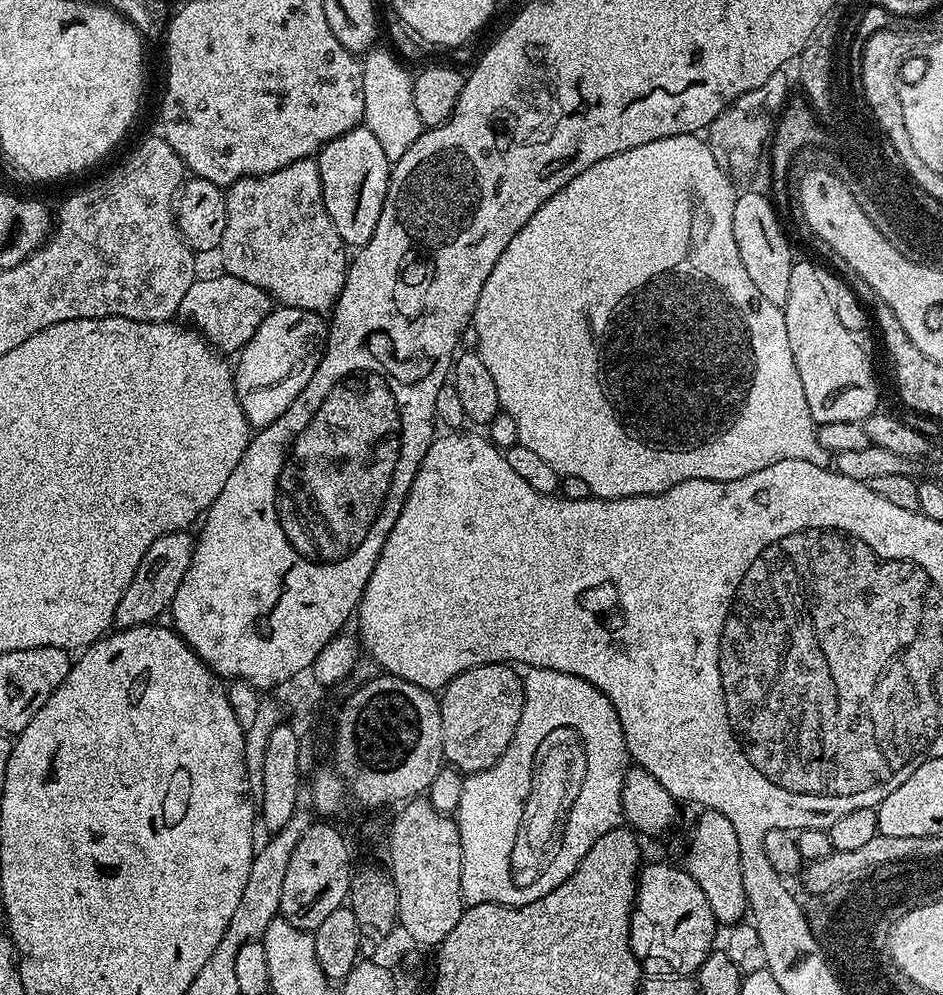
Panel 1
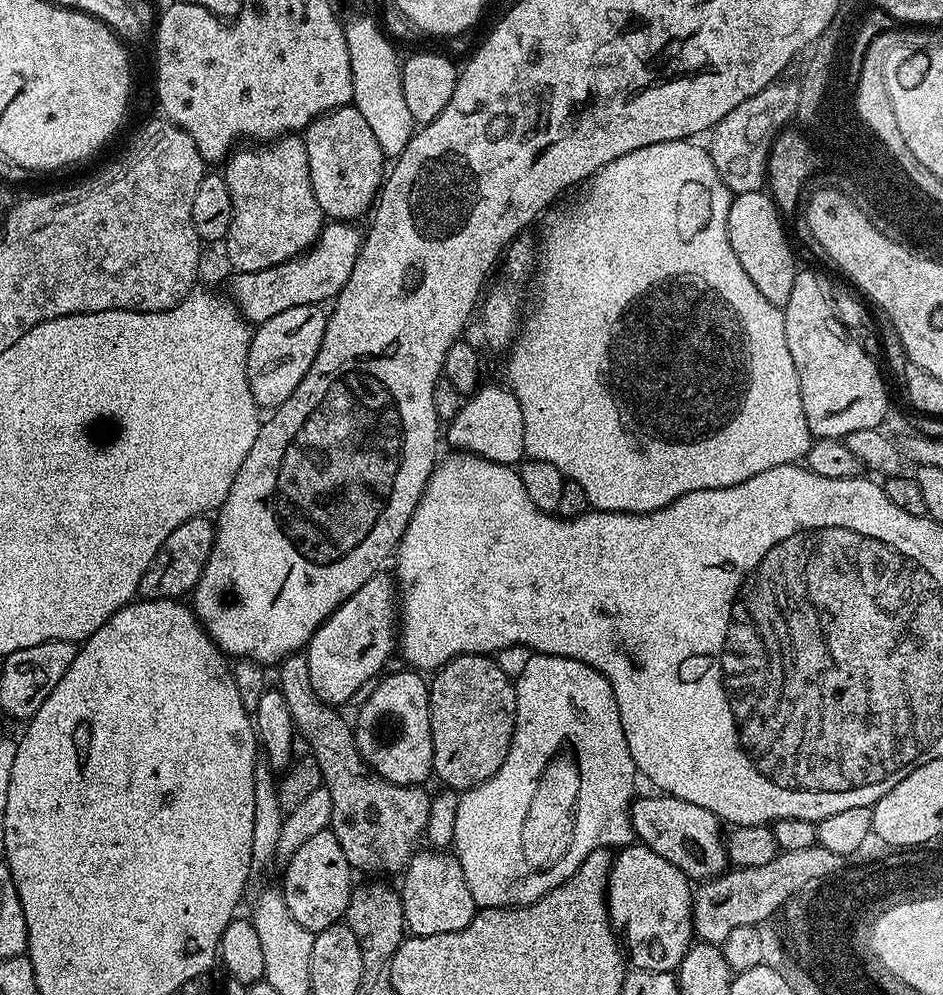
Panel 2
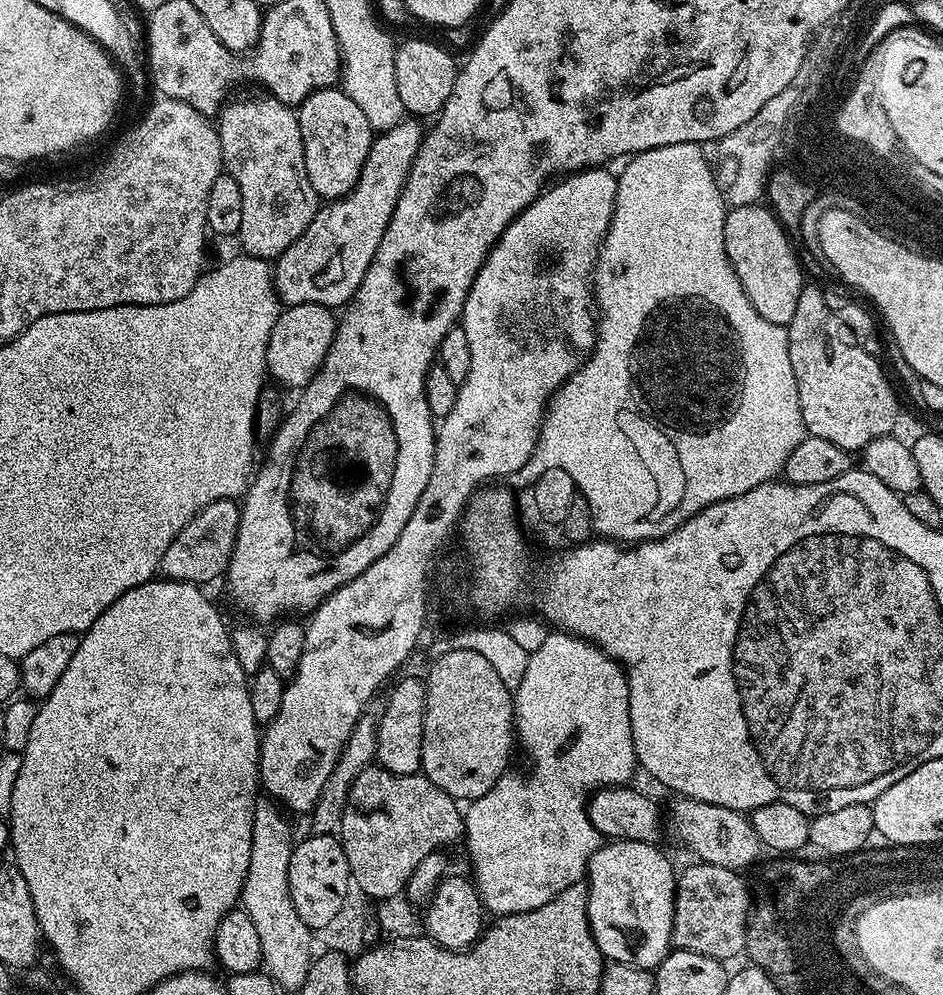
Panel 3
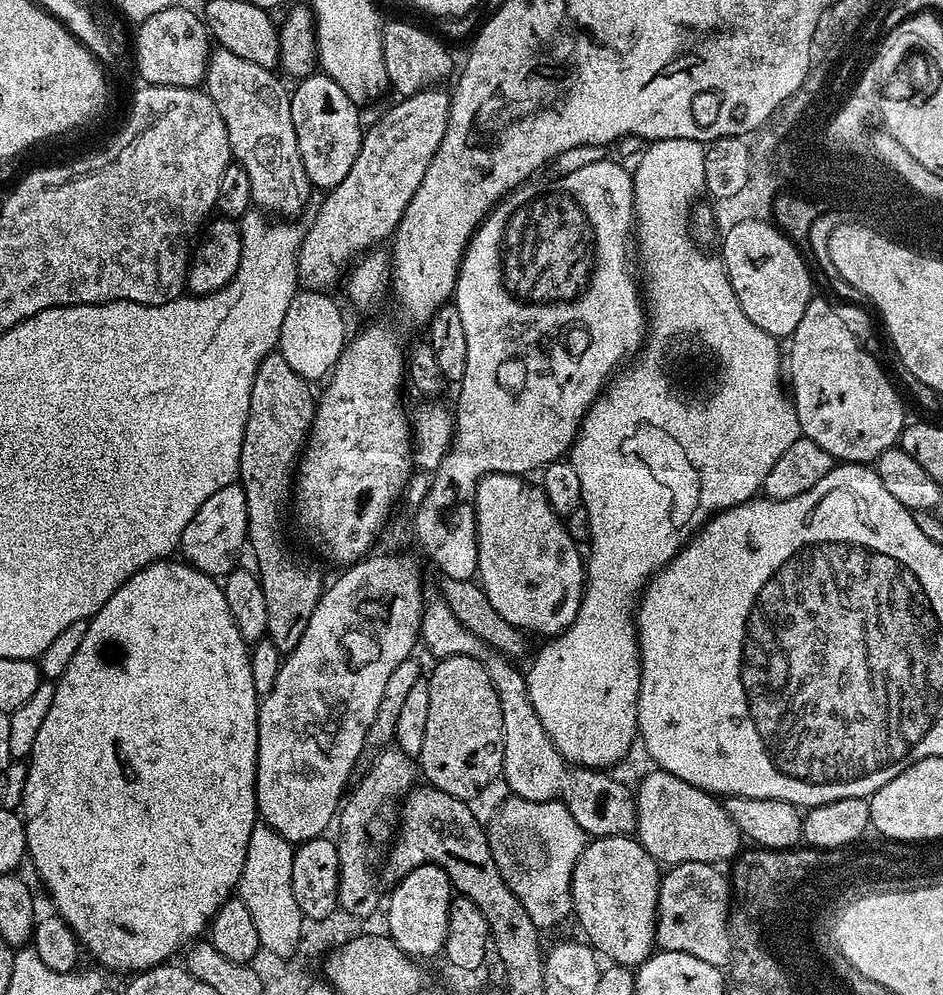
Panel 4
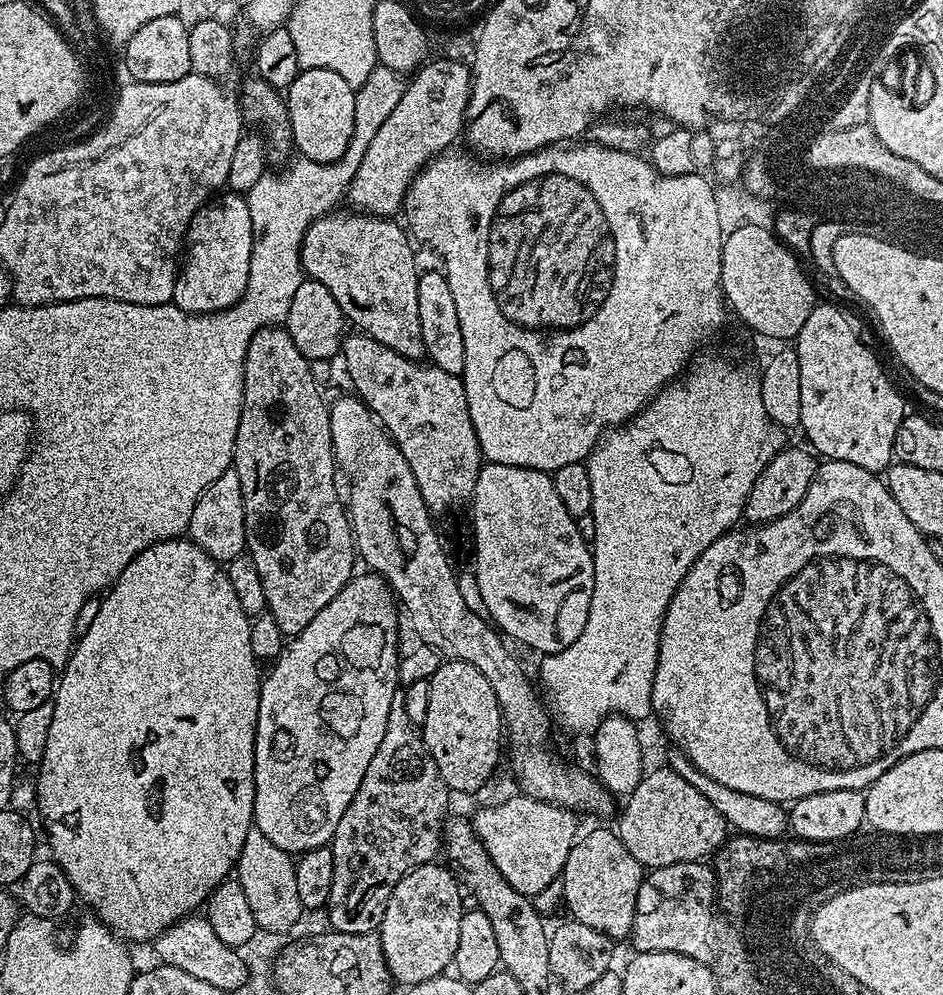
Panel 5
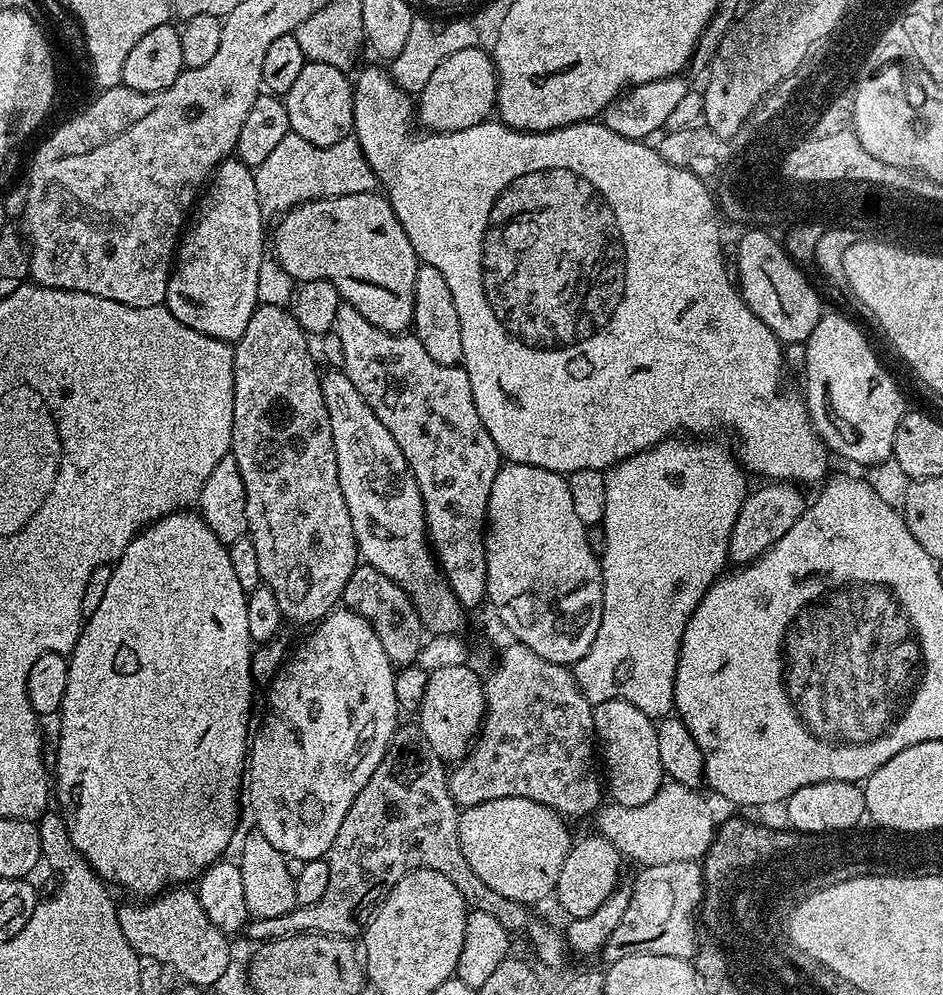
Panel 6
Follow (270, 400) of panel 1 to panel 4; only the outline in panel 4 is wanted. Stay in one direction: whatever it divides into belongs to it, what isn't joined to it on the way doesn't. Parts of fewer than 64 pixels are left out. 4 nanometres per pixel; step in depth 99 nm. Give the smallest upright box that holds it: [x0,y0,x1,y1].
[278,291,346,381]

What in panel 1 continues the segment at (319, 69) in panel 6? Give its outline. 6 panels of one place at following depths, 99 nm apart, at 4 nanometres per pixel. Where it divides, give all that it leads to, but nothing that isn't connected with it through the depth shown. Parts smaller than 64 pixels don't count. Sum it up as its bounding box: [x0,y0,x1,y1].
[315,126,390,246]

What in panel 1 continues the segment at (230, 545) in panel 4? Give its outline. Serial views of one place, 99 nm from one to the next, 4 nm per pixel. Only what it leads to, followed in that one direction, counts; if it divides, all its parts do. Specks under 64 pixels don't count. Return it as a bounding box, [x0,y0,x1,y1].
[114,530,194,629]

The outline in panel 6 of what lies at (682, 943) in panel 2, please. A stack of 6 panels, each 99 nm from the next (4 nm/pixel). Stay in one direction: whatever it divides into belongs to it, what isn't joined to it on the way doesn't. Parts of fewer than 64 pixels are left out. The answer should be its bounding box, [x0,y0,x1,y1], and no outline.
[554,834,622,918]

